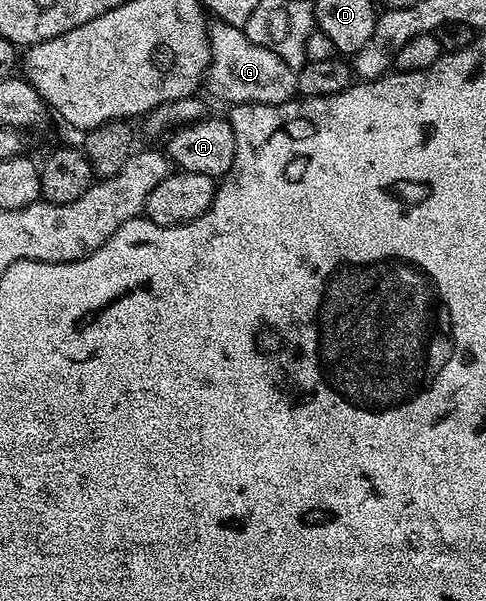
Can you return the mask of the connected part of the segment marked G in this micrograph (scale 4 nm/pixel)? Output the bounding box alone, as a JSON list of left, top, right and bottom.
[204,20,298,104]

